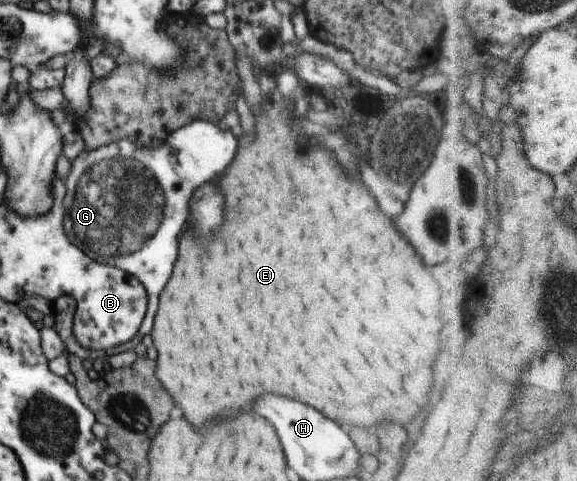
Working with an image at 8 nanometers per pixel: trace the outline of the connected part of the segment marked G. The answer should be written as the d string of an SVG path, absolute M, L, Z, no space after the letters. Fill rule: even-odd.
M196 119L171 132L164 144L156 148L146 148L136 141L124 139L93 151L85 148L71 160L63 200L63 225L68 240L92 260L118 267L135 276L146 288L148 314L132 340L107 351L89 351L78 344L73 333L76 303L71 296L62 295L52 302L53 327L65 344L68 355L78 356L81 360L108 360L114 354L134 350L142 338L150 334L154 314L158 310L158 296L176 262L178 234L188 222L192 192L222 174L234 160L236 148L238 142L230 130Z

